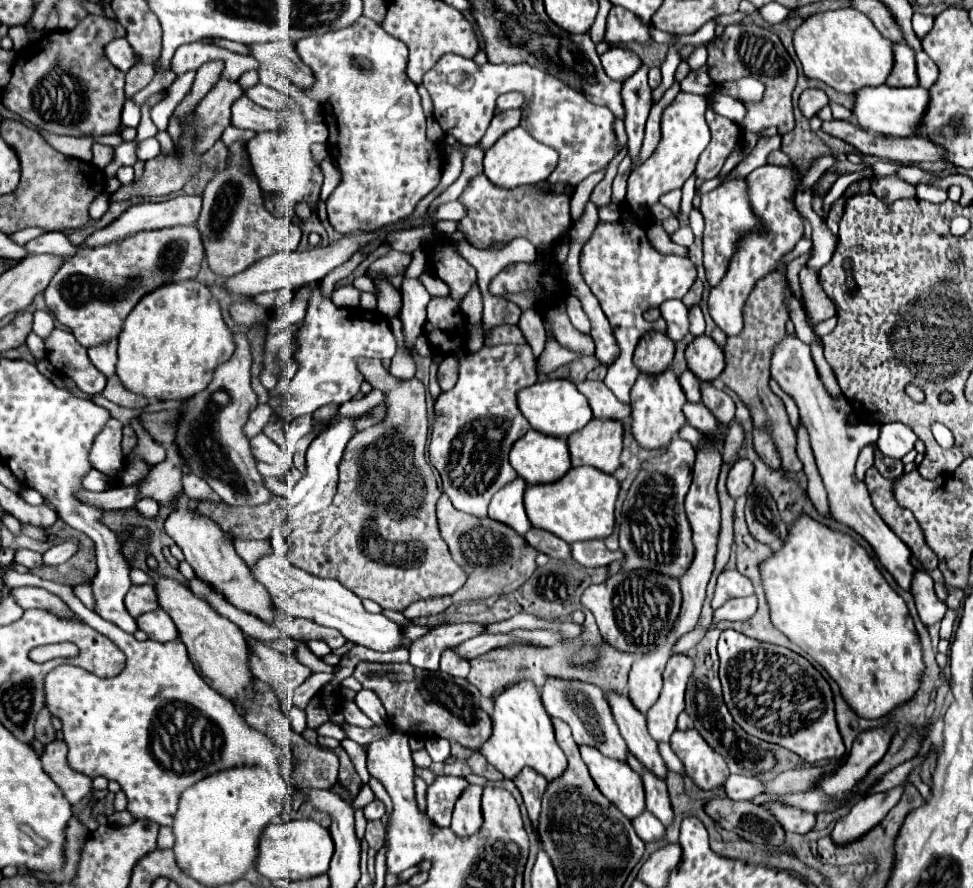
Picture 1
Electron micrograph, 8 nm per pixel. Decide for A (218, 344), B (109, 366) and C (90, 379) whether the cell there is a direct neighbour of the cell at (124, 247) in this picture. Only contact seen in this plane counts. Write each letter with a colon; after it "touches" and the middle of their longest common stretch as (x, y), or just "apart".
A: touches (146, 295)
B: touches (101, 343)
C: touches (73, 336)

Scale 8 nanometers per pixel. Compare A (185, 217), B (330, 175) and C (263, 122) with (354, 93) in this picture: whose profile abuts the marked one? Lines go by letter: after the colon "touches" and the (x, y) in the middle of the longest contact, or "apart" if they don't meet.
A: apart
B: touches (340, 176)
C: apart

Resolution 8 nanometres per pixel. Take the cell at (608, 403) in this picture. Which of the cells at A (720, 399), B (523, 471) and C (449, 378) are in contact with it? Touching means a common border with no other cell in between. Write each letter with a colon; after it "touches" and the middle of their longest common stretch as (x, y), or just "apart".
A: apart
B: apart
C: apart

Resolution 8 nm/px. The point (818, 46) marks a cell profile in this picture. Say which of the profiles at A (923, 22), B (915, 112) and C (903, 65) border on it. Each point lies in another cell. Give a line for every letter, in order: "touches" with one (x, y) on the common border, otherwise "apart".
A: apart
B: touches (867, 86)
C: touches (892, 63)

